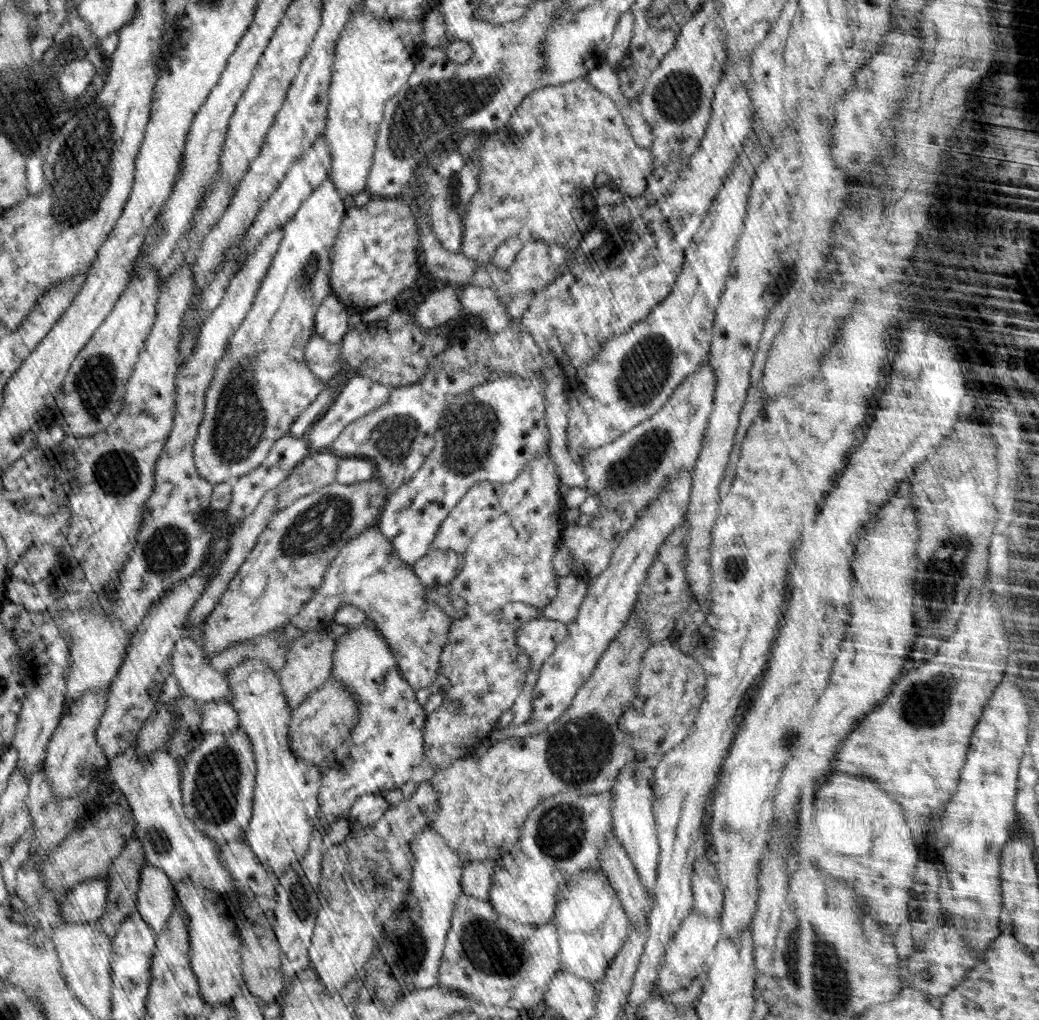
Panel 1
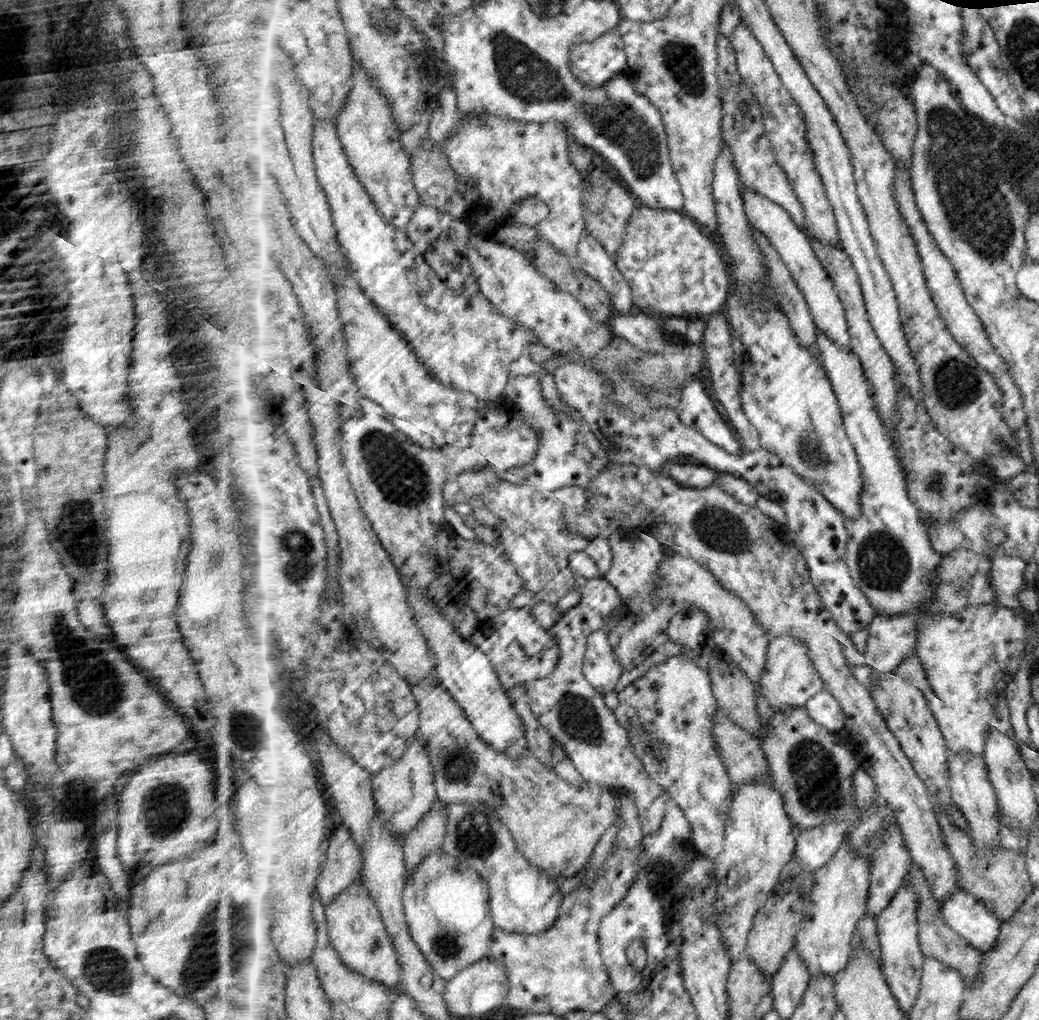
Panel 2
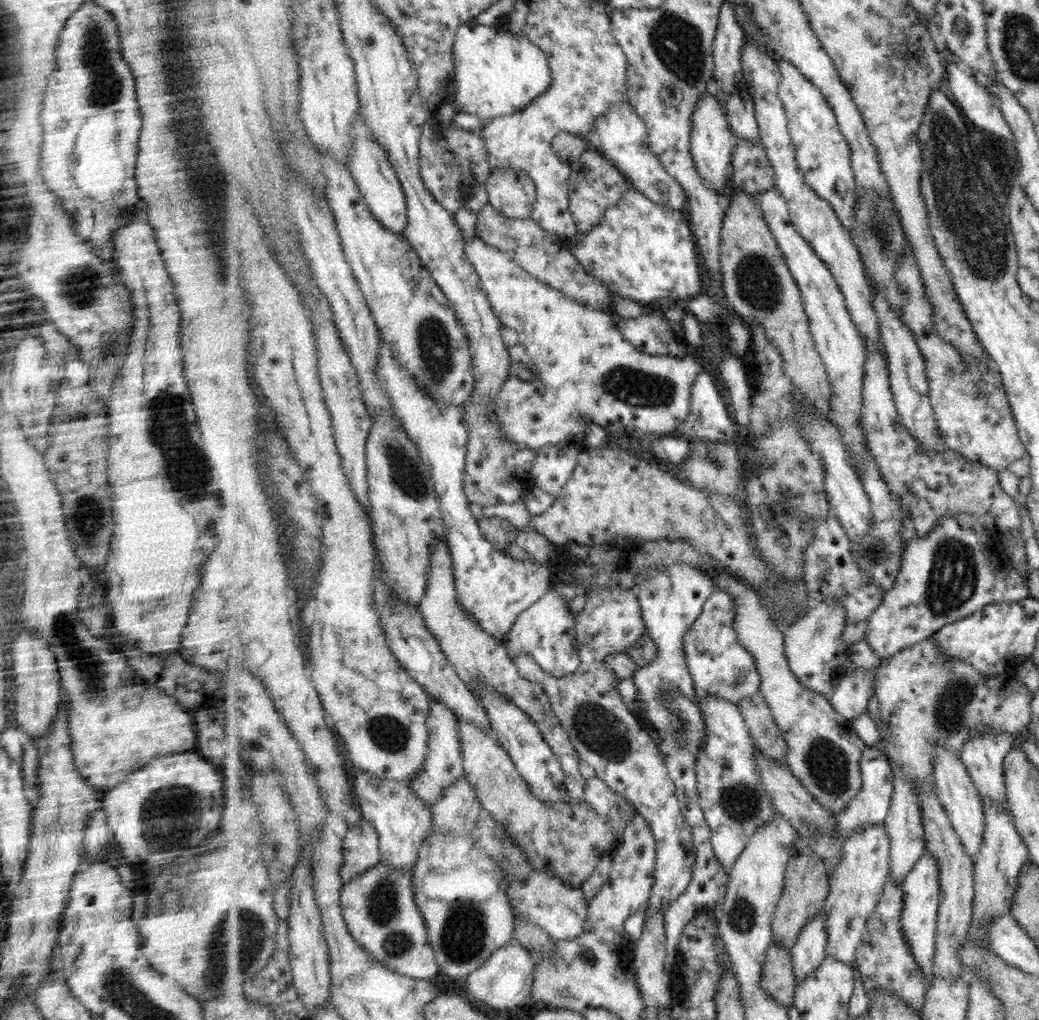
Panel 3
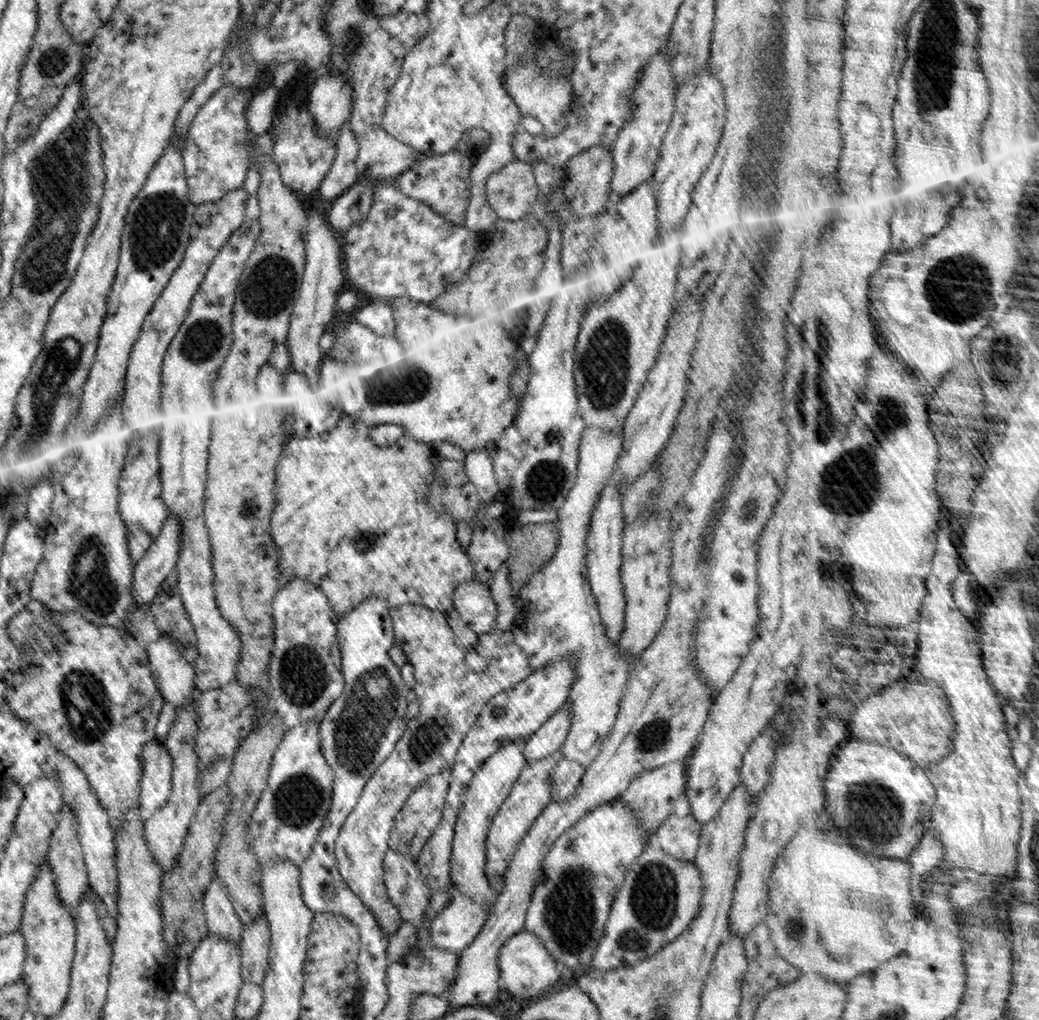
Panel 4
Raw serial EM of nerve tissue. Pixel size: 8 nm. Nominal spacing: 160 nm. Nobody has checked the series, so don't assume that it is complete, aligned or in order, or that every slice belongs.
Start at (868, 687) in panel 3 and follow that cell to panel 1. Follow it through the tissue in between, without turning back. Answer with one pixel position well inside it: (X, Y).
(219, 717)

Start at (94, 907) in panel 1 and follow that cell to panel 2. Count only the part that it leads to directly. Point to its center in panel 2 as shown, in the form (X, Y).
(972, 921)

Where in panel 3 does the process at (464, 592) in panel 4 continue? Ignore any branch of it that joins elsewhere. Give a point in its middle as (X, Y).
(545, 631)

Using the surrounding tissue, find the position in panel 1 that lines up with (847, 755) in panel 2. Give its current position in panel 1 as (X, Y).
(182, 754)

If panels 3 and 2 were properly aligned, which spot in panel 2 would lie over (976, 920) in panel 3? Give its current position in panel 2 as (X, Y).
(967, 921)

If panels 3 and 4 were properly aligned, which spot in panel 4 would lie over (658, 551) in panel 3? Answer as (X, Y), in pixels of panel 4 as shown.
(385, 549)

